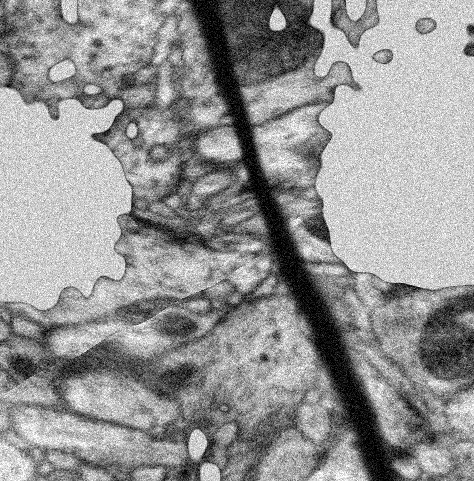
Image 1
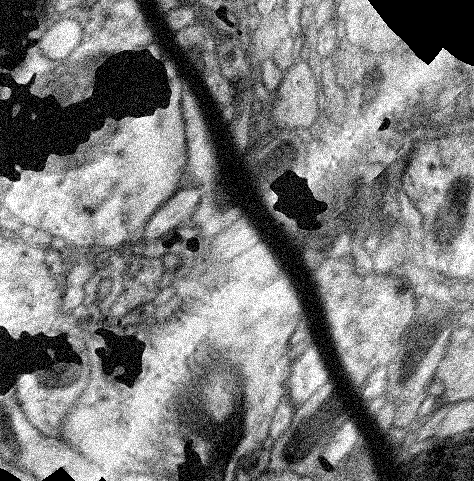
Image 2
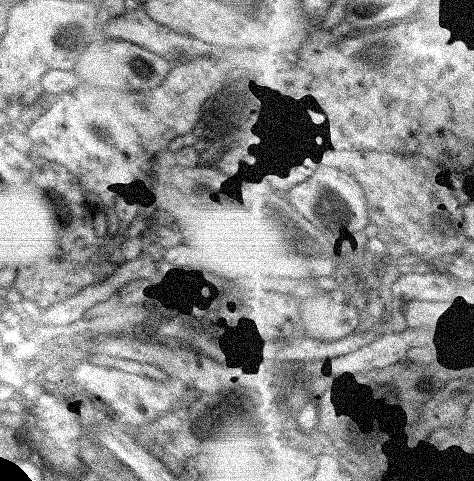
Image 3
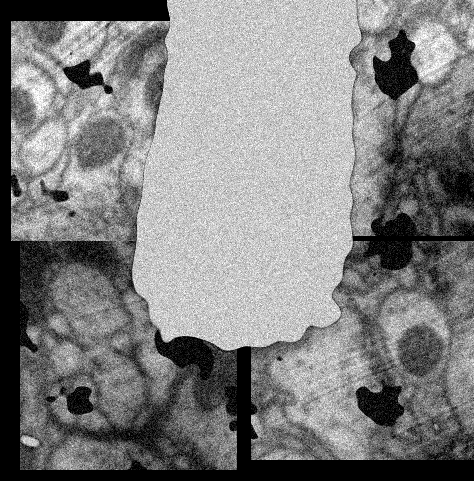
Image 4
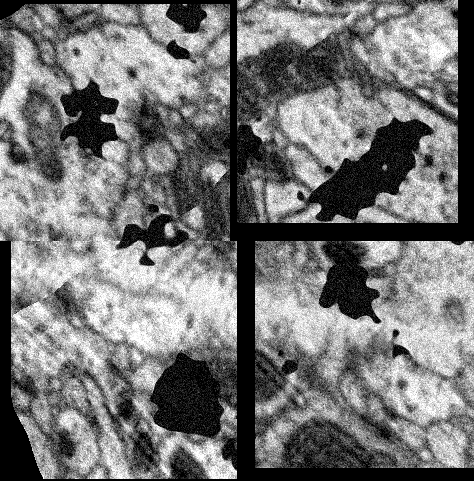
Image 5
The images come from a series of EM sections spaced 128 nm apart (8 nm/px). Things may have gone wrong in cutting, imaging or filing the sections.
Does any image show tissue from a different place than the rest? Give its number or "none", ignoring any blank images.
4

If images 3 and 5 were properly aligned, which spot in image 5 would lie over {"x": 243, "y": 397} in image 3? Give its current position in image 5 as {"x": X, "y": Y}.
{"x": 214, "y": 352}

